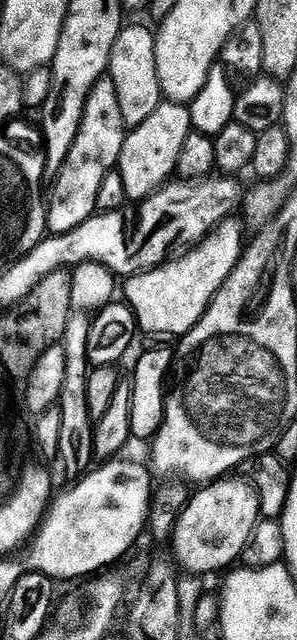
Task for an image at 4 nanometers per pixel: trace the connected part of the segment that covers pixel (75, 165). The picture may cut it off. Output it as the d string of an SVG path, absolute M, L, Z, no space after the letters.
M109 78L98 80L85 102L85 114L81 130L77 130L73 150L69 152L61 174L54 181L55 193L49 196L47 230L50 235L60 236L77 230L77 226L96 215L98 194L106 176L116 171L124 135L125 125L121 118L121 102L117 102L117 86L113 86Z

